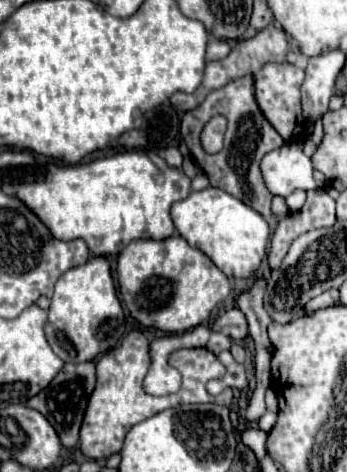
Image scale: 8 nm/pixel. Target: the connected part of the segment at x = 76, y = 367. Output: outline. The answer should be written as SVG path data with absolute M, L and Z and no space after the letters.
M92 361L66 363L62 367L62 371L52 379L52 383L44 391L40 391L36 397L28 399L26 405L40 411L50 421L50 425L56 429L60 443L66 449L72 449L80 439L80 427L82 427L88 399L90 399L94 387L96 387L96 365Z

